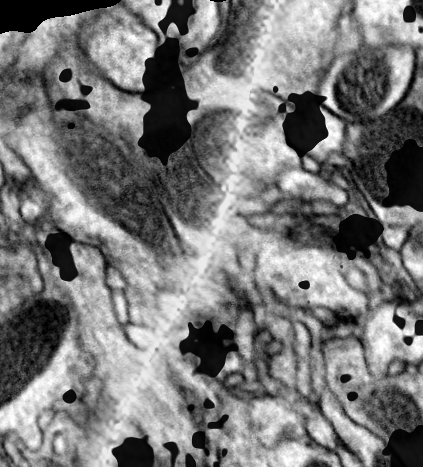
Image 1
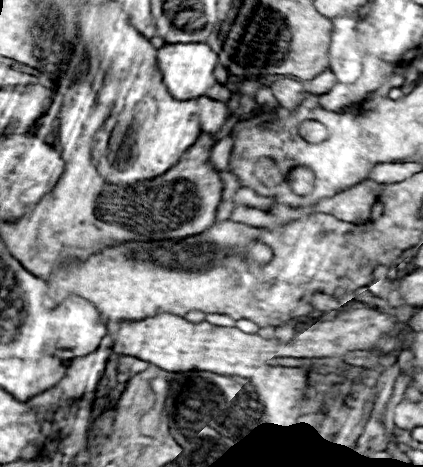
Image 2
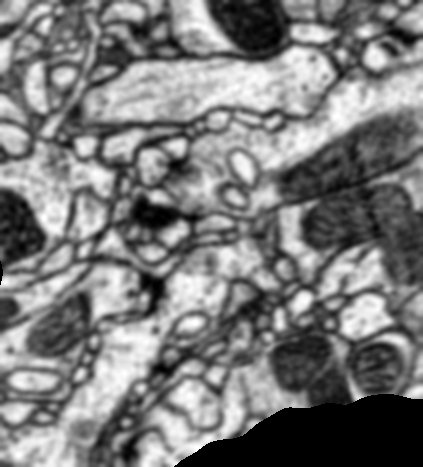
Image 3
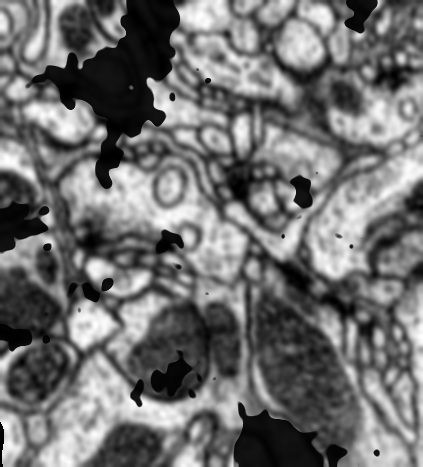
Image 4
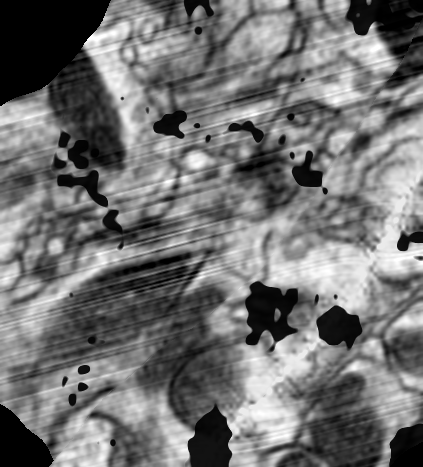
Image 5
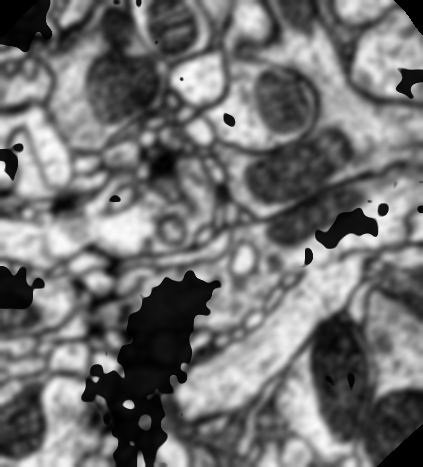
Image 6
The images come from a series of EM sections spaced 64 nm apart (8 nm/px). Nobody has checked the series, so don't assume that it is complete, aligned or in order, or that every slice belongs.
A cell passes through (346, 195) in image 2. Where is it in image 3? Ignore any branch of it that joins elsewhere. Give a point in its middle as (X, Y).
(152, 252)

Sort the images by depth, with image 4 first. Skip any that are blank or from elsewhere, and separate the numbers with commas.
4, 5, 1, 3, 6, 2

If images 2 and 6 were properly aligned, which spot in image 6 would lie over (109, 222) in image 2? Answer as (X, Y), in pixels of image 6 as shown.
(341, 165)

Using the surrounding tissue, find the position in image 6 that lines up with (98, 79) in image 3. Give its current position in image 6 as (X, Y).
(200, 432)

